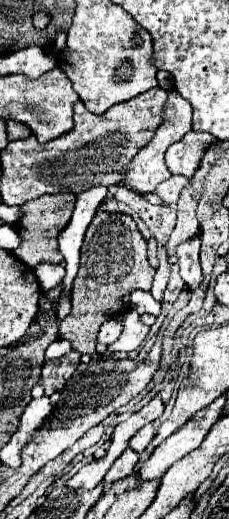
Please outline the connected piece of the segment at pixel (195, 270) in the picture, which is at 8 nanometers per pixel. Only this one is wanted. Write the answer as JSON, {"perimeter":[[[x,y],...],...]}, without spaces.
{"perimeter":[[[200,237],[182,243],[178,247],[178,263],[180,263],[180,275],[186,281],[190,289],[198,289],[204,281],[204,273],[200,267]]]}

